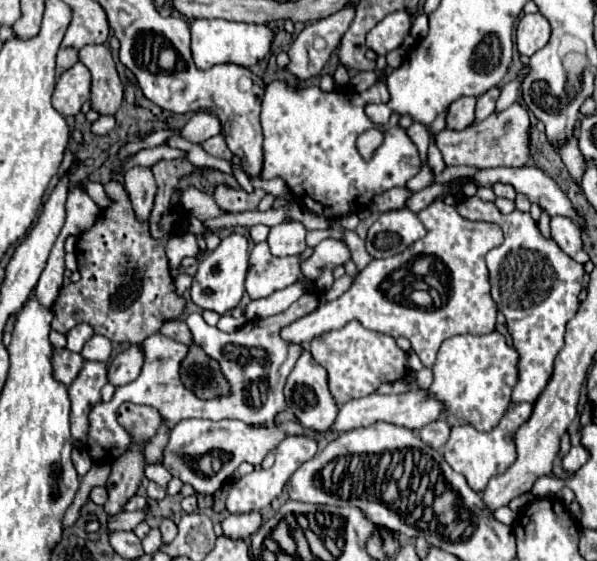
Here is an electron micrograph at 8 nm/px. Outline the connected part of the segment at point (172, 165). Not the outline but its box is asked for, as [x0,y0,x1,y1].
[151,158,197,238]

